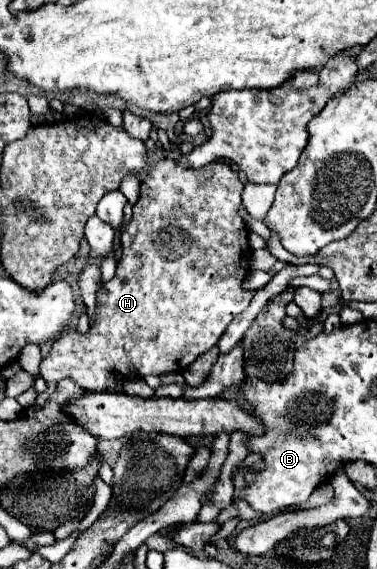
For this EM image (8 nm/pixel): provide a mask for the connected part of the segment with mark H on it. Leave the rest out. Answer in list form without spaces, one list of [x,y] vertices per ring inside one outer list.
[[[161,159],[161,161],[157,161],[153,171],[141,181],[141,197],[133,205],[133,219],[127,225],[127,229],[123,229],[123,233],[121,233],[123,253],[121,253],[121,259],[117,263],[117,273],[115,273],[115,277],[111,281],[107,281],[103,285],[103,291],[97,293],[97,307],[95,307],[95,321],[93,321],[93,325],[89,327],[87,333],[79,333],[77,329],[71,327],[67,333],[63,333],[63,337],[57,337],[57,341],[53,341],[53,345],[51,345],[49,357],[45,357],[41,361],[41,377],[45,381],[73,379],[85,391],[97,391],[97,389],[103,391],[103,389],[107,389],[105,385],[107,385],[107,379],[111,375],[115,379],[129,381],[133,377],[179,373],[179,371],[185,371],[199,355],[203,355],[211,347],[215,347],[219,337],[227,329],[227,325],[235,319],[235,315],[239,315],[243,309],[247,309],[247,305],[251,303],[251,297],[253,297],[253,291],[245,291],[243,289],[243,281],[249,275],[249,257],[251,257],[253,249],[249,247],[245,221],[239,215],[241,193],[243,193],[243,183],[239,181],[237,173],[227,163],[211,163],[211,165],[205,165],[201,169],[187,169],[187,167],[177,165],[175,159]]]

